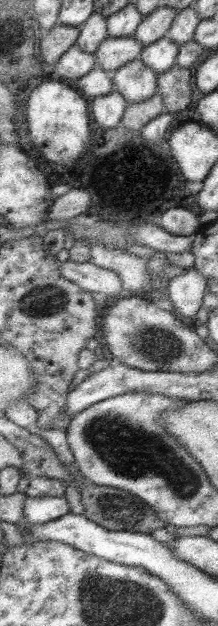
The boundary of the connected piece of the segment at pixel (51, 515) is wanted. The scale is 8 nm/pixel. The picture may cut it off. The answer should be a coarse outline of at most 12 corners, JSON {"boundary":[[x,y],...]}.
{"boundary":[[66,496],[26,498],[25,521],[45,524],[70,512]]}

